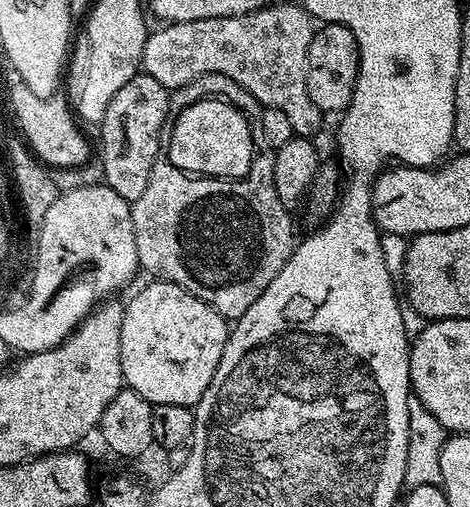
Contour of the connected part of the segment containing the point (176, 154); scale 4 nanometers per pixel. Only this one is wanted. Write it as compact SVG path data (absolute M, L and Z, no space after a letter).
M206 98L182 109L173 121L175 123L171 131L169 128L166 141L166 144L168 143L166 159L174 167L191 175L218 177L222 180L238 180L246 177L251 169L251 163L254 161L256 150L254 148L254 140L251 138L250 122L241 109L218 98Z

